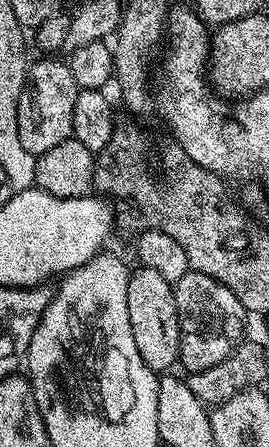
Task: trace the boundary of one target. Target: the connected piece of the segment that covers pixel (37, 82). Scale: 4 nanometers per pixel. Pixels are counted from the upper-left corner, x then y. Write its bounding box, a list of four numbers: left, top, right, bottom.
[18,56,79,156]

